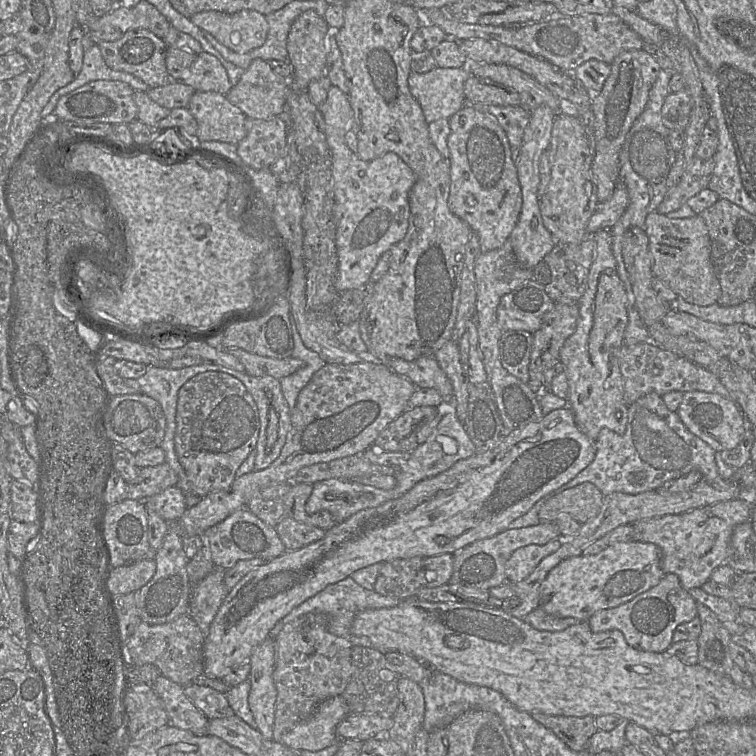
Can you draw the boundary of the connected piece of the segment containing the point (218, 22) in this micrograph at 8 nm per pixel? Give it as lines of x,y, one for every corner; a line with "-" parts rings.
246,9
236,13
205,11
194,14
189,19
222,45
240,54
262,46
268,34
265,15
255,10

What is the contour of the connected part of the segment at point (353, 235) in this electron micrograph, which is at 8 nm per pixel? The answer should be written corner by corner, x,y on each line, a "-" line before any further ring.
329,87
326,101
318,108
324,119
326,142
331,153
338,255
334,286
337,292
343,293
367,283
380,256
406,235
410,215
409,194
416,177
412,169
393,152
363,161
349,149
345,135
353,123
353,110
348,96
338,87

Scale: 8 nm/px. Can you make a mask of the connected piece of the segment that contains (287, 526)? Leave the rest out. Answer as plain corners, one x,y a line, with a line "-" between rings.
285,516
275,527
286,551
303,548
325,536
325,530

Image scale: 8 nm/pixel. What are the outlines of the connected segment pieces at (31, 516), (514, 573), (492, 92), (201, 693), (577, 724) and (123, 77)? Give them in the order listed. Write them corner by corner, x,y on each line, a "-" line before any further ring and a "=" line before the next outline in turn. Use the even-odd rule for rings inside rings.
28,480
12,481
11,519
23,523
37,521
37,497
34,483
=
561,537
544,545
527,545
515,550
505,563
505,576
508,582
516,583
526,579
546,556
561,546
=
471,75
464,84
467,103
521,106
519,94
489,78
=
197,684
183,686
186,696
210,720
235,715
224,693
=
543,713
530,714
576,752
587,751
588,740
598,731
595,718
592,716
567,717
=
93,45
84,51
82,68
77,77
68,85
58,89
43,108
41,112
42,122
46,121
46,118
50,118
53,121
58,121
53,117
53,112
58,100
62,96
80,88
81,86
97,80
122,81
127,83
135,91
148,92
148,90
150,90
148,85
132,74
113,70
108,67
102,57
98,45

